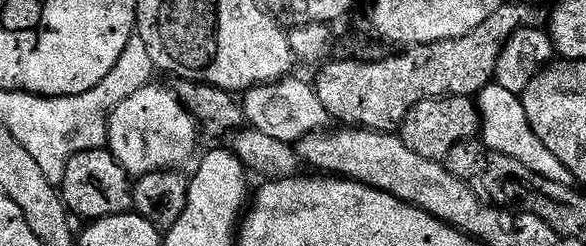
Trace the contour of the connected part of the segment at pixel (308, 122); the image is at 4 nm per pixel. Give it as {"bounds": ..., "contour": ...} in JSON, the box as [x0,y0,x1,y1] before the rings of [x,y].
{"bounds":[241,76,332,144],"contour":[[[287,76],[276,82],[255,86],[253,90],[245,91],[241,99],[245,121],[277,142],[296,144],[304,136],[325,131],[332,122],[324,104],[320,104],[320,96],[313,85],[294,77]]]}

